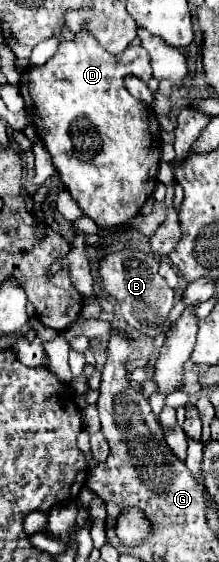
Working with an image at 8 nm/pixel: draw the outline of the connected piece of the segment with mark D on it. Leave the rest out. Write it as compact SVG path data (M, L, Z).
M79 32L71 42L61 42L57 54L49 62L43 66L31 66L29 72L23 72L19 84L19 92L25 100L25 112L31 118L41 142L47 146L59 180L69 190L81 212L89 216L101 230L123 226L140 213L145 200L155 190L161 162L159 122L147 104L127 92L125 76L129 74L145 80L151 78L147 50L141 46L129 46L123 54L113 56L105 52L91 34Z

